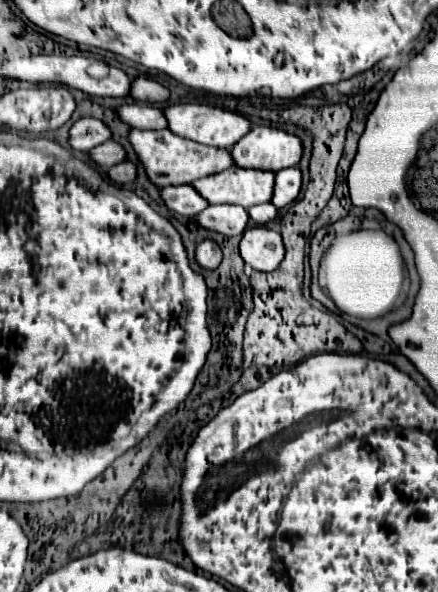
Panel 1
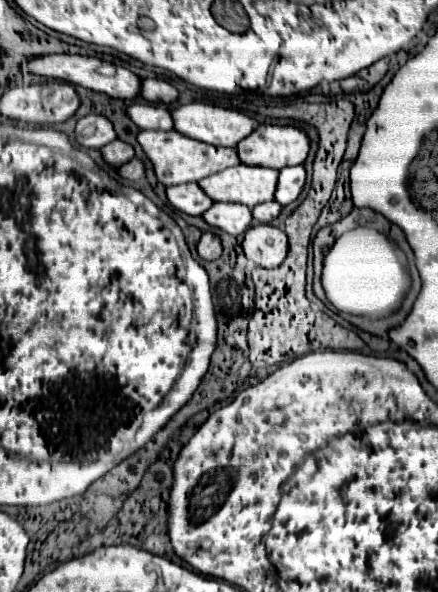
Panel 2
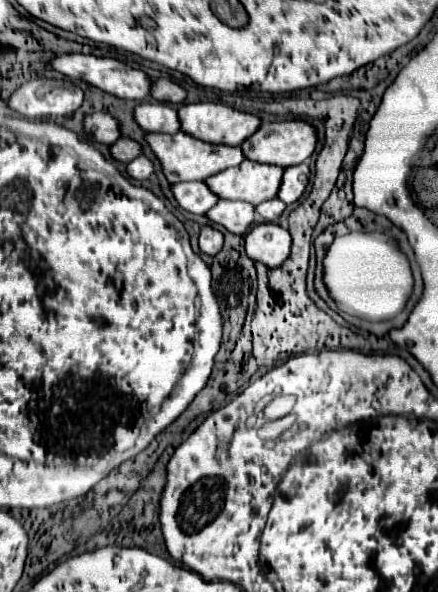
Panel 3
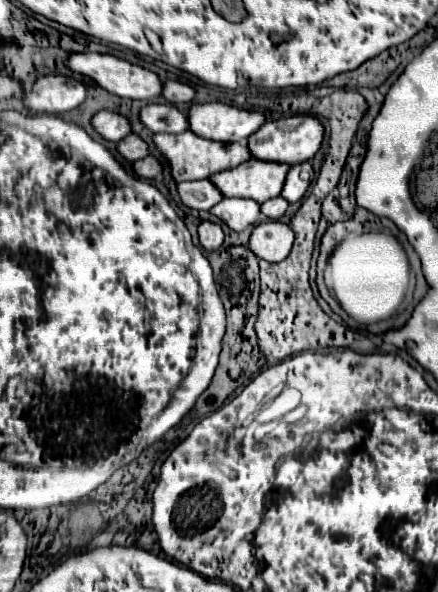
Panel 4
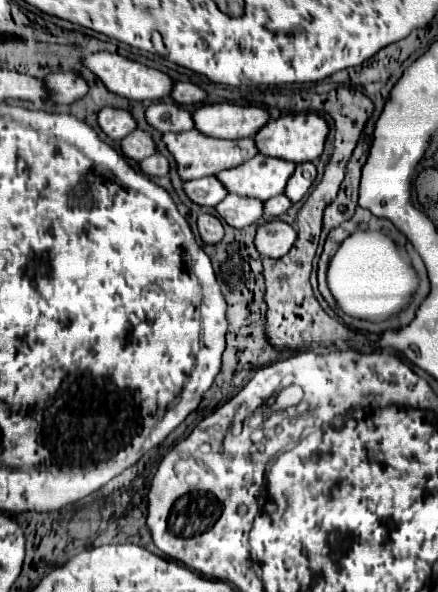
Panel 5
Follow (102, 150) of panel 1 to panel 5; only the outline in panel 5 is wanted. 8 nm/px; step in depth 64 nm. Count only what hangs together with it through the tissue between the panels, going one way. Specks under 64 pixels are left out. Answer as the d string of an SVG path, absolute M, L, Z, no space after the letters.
M134 130L132 134L128 134L122 142L122 152L126 158L132 158L136 162L152 156L156 150L154 150L154 142L152 142L152 136L144 130Z

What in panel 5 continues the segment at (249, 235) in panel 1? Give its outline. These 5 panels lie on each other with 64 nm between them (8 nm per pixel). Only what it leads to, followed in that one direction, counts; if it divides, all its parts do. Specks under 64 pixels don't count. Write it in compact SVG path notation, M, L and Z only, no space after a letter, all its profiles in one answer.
M270 220L260 224L254 238L256 250L262 256L268 256L274 260L286 256L294 246L294 242L296 242L296 230L282 220Z

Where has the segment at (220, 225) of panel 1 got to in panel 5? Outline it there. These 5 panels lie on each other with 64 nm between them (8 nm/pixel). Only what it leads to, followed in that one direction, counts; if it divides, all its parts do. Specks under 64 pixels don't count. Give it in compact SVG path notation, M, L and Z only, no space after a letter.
M228 194L218 206L216 212L220 214L220 218L224 218L232 228L246 228L254 222L260 220L262 212L264 212L264 204L258 202L256 198L242 198L236 194Z

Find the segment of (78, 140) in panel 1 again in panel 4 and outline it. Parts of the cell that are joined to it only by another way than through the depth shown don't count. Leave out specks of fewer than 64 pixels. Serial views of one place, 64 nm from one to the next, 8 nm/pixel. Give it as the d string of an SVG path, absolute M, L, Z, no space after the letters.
M102 110L102 112L94 114L92 116L92 126L108 142L118 142L126 134L130 134L130 122L124 116L116 114L116 112L108 112L108 110Z

